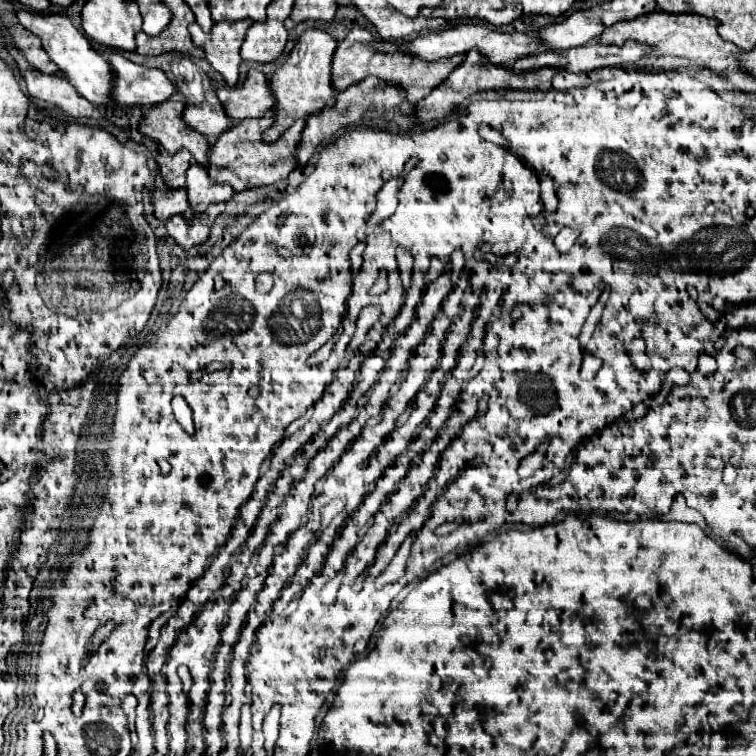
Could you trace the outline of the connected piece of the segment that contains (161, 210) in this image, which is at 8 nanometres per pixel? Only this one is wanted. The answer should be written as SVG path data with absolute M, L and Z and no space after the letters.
M156 189L152 203L154 203L154 215L160 221L168 221L172 215L178 213L182 213L186 219L192 219L192 209L188 205L186 189L176 189L174 195L170 189Z

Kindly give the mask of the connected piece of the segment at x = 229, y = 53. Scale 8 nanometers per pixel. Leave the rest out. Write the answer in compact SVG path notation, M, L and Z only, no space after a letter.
M248 19L224 21L224 23L216 23L212 27L212 33L204 33L196 23L188 27L192 35L192 43L204 49L208 63L224 77L224 81L230 87L238 83L238 67L242 63L240 45L250 25L252 21Z

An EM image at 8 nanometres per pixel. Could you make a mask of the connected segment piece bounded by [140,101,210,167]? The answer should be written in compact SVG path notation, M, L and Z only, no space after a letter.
M166 101L164 105L154 105L144 115L140 133L160 143L172 155L180 149L188 149L198 165L208 167L210 141L182 119L184 107L184 101Z

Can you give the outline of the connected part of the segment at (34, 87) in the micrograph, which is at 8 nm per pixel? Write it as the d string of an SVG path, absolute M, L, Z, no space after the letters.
M36 69L24 71L24 79L28 85L28 93L46 103L58 105L70 117L90 117L94 105L76 93L72 85L68 85L66 77L44 75Z

